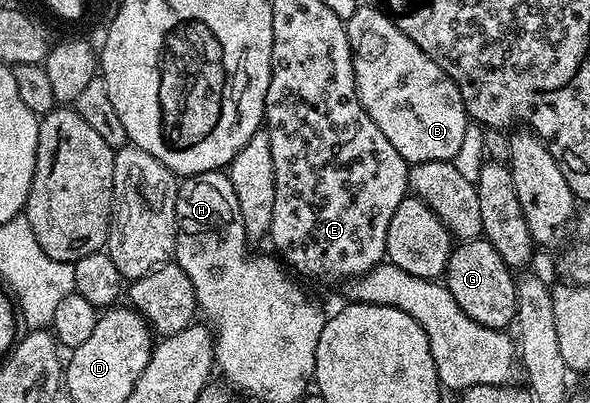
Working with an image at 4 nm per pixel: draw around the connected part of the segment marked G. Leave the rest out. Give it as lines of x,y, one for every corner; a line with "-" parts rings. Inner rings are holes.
486,238
456,243
447,263
445,283
449,294
481,326
507,330
516,319
516,277

